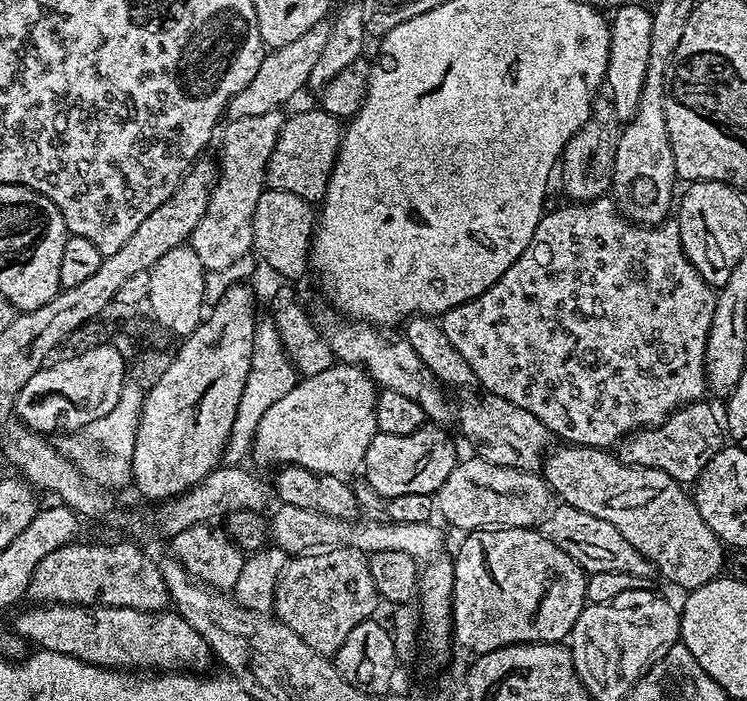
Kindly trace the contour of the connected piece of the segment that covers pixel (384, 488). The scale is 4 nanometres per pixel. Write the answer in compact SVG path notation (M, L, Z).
M425 426L414 430L414 434L386 434L377 431L376 436L370 442L370 450L366 450L366 458L362 469L365 481L376 491L381 498L397 496L398 494L426 494L432 496L450 478L450 470L458 462L456 456L456 444L444 433L445 429L440 426Z

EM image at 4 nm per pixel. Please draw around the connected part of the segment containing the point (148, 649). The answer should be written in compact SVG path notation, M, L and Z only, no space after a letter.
M85 604L28 606L16 616L11 631L45 652L73 656L87 664L117 670L159 670L204 674L214 657L208 643L175 610L147 612L129 608L87 608Z

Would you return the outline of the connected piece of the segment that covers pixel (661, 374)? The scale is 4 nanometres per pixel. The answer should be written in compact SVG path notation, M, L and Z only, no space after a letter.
M601 198L587 202L568 202L565 208L545 211L534 230L534 238L522 250L522 254L478 298L470 302L462 302L449 312L439 317L440 329L450 338L450 346L466 358L466 366L476 375L476 384L485 393L502 398L506 402L514 402L522 410L528 410L548 427L553 437L561 436L561 441L582 448L611 449L619 445L629 434L639 432L642 428L656 428L665 424L678 408L685 404L703 401L706 396L704 383L704 359L706 358L706 338L710 334L710 322L714 322L714 306L717 289L707 284L698 270L686 258L684 247L680 245L680 225L676 222L665 222L655 226L633 224L624 219L616 210L616 201Z

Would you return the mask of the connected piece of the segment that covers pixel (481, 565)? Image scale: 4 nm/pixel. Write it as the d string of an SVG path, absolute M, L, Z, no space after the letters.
M483 528L480 532L470 532L463 537L460 549L454 553L454 590L453 590L453 622L452 635L455 643L460 643L466 651L471 654L483 654L493 652L499 648L505 648L511 644L555 644L564 642L572 635L574 622L578 622L578 614L582 614L586 603L586 582L588 576L583 568L570 558L570 554L565 554L563 550L558 550L550 538L543 536L536 528Z

